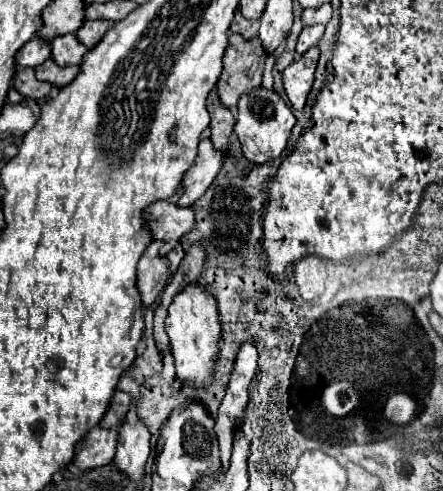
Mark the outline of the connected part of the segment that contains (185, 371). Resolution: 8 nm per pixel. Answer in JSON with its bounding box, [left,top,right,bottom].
[165,283,221,387]

